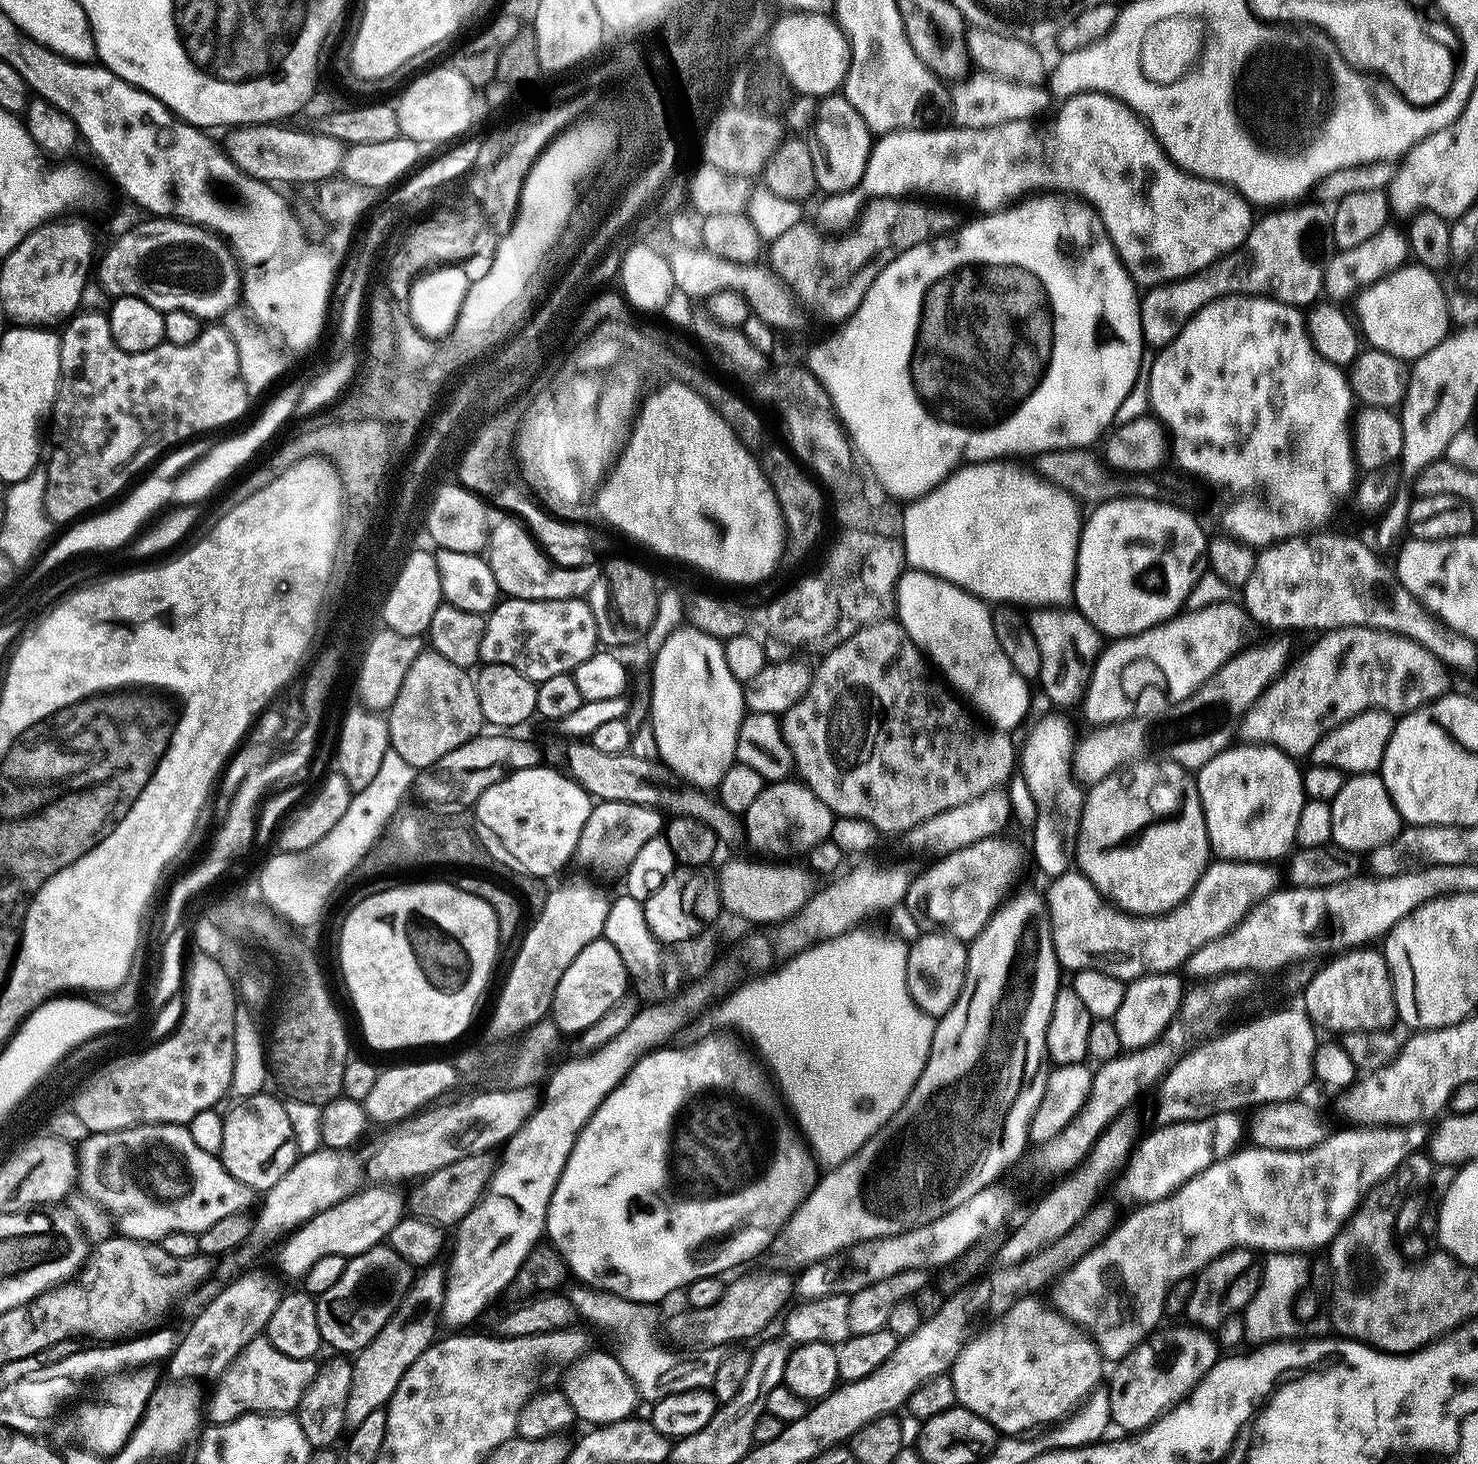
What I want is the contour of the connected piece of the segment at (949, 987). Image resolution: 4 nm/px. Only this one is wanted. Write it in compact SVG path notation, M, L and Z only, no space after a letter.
M928 930L932 932L920 934L911 941L908 950L908 992L912 995L912 1001L928 1016L939 1018L945 1016L954 1006L954 1002L960 997L960 991L965 988L964 979L968 973L968 948L965 941L957 940L943 930Z

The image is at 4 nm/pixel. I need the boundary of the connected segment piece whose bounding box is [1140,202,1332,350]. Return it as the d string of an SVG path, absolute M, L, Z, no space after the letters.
M1311 202L1312 204L1304 204L1301 208L1292 208L1296 206L1288 206L1283 210L1272 210L1269 216L1264 216L1253 223L1252 229L1248 232L1248 236L1244 239L1244 243L1240 245L1239 248L1235 248L1233 252L1227 252L1220 259L1215 260L1212 265L1208 268L1203 268L1201 272L1195 272L1193 276L1186 276L1182 280L1171 280L1169 284L1158 284L1154 288L1149 288L1143 293L1140 302L1140 321L1142 322L1142 334L1144 335L1145 345L1151 346L1153 344L1153 349L1159 350L1164 347L1164 345L1171 342L1176 335L1184 328L1184 324L1188 319L1193 316L1198 310L1202 310L1210 302L1215 300L1220 300L1223 296L1266 296L1274 300L1280 301L1281 304L1286 304L1289 306L1308 306L1313 303L1321 295L1322 289L1324 287L1324 266L1326 263L1326 255L1324 256L1324 251L1330 248L1330 241L1332 239L1332 212L1329 211L1325 205L1319 202Z

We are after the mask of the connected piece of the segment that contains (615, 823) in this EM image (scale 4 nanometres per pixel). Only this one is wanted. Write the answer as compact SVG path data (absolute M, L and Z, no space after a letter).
M600 800L586 818L582 834L578 838L575 863L597 872L600 876L612 876L615 872L623 873L634 862L638 850L663 829L666 820L659 816L655 807L633 804L630 801Z

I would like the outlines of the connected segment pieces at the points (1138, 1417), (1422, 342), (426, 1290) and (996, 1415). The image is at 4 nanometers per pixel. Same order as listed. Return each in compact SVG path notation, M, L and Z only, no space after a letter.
M1172 1322L1169 1328L1157 1327L1148 1339L1142 1341L1135 1350L1129 1352L1117 1363L1120 1365L1112 1376L1112 1385L1107 1385L1106 1391L1112 1410L1111 1423L1115 1427L1117 1424L1122 1430L1121 1433L1143 1432L1149 1424L1159 1420L1168 1409L1176 1407L1181 1400L1185 1399L1188 1393L1200 1383L1201 1378L1215 1366L1217 1360L1221 1359L1222 1349L1209 1329L1191 1322L1176 1323L1180 1322Z
M1412 262L1384 276L1372 287L1365 288L1355 301L1355 315L1363 339L1367 343L1369 340L1372 343L1369 345L1375 351L1389 352L1401 362L1415 362L1422 354L1434 350L1434 346L1441 344L1450 335L1450 300L1446 292L1444 296L1440 279L1429 268L1421 268Z
M439 1263L427 1265L424 1272L415 1277L412 1289L400 1304L400 1309L378 1330L378 1334L363 1348L355 1353L351 1361L352 1381L350 1394L346 1398L345 1425L360 1425L374 1410L384 1408L398 1390L406 1370L434 1342L433 1324L438 1320L438 1309L444 1298L445 1269Z
M1036 1298L1018 1299L1007 1313L993 1319L985 1332L972 1336L956 1355L950 1369L957 1405L986 1418L1000 1434L1024 1434L1027 1428L1036 1428L1039 1424L1055 1425L1099 1385L1096 1383L1100 1380L1102 1353L1095 1340L1047 1303L1044 1305L1042 1301L1032 1299Z

